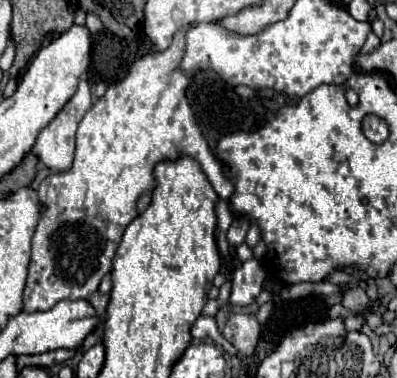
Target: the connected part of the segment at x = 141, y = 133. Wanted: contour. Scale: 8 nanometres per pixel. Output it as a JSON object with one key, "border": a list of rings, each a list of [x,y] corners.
{"border":[[[184,30],[174,36],[174,42],[164,52],[150,52],[138,58],[128,76],[112,84],[102,98],[82,118],[76,132],[76,152],[70,170],[46,176],[38,188],[40,202],[46,206],[32,238],[32,262],[28,268],[28,282],[24,290],[24,312],[50,310],[60,300],[88,300],[96,290],[100,280],[112,270],[112,258],[122,240],[126,226],[138,216],[138,198],[156,186],[154,166],[166,160],[178,160],[180,156],[190,156],[200,162],[202,172],[210,180],[214,192],[228,200],[234,192],[230,180],[224,178],[220,164],[214,160],[200,128],[194,122],[194,114],[186,100],[186,86],[190,74],[178,70],[180,58],[184,54]]]}

